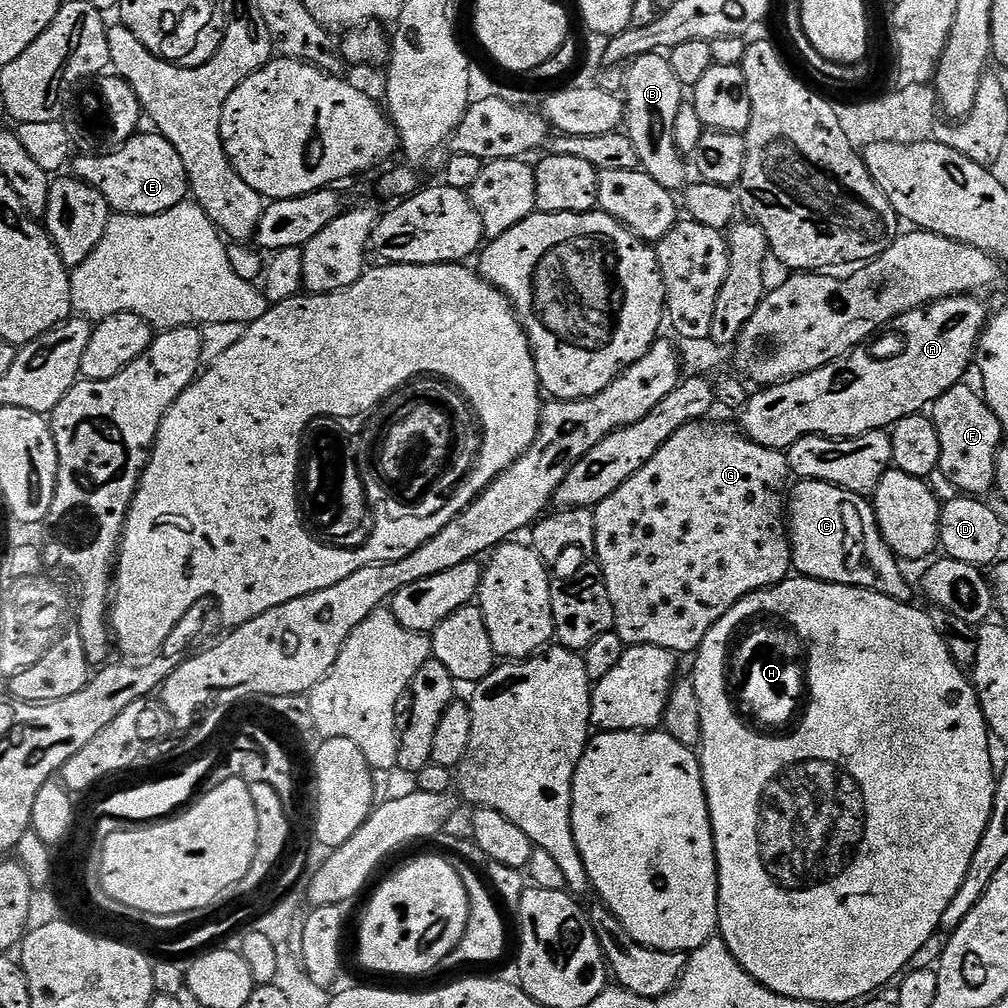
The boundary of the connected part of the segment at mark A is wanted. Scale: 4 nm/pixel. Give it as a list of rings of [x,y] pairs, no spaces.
[[[972,294],[951,296],[945,300],[935,300],[923,308],[915,308],[912,312],[905,312],[899,317],[898,325],[908,341],[904,344],[904,352],[889,360],[875,360],[867,356],[864,350],[856,350],[844,359],[807,372],[804,376],[753,391],[748,397],[748,404],[738,416],[743,435],[767,448],[787,450],[803,436],[861,436],[867,432],[891,429],[902,418],[923,413],[935,404],[939,396],[946,394],[946,390],[961,383],[965,379],[964,371],[971,364],[973,367],[980,335],[984,333],[984,325],[990,319],[990,311],[980,300],[983,299]]]

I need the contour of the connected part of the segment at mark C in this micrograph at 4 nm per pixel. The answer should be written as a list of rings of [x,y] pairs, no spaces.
[[[800,480],[797,485],[786,500],[793,569],[810,580],[868,588],[895,600],[911,601],[912,588],[900,573],[901,561],[880,533],[875,507],[858,493],[821,480]]]

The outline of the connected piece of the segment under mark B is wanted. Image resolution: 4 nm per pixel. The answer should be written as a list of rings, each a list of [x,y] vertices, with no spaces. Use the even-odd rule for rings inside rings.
[[[667,55],[637,56],[635,60],[631,61],[626,68],[622,99],[626,105],[623,127],[628,133],[630,142],[634,142],[634,150],[638,150],[638,158],[643,171],[647,172],[650,178],[663,187],[668,188],[673,194],[679,193],[690,180],[688,168],[684,165],[685,153],[678,150],[674,138],[674,122],[677,121],[680,104],[685,103],[686,89],[683,84],[678,82],[678,77],[675,76]]]

